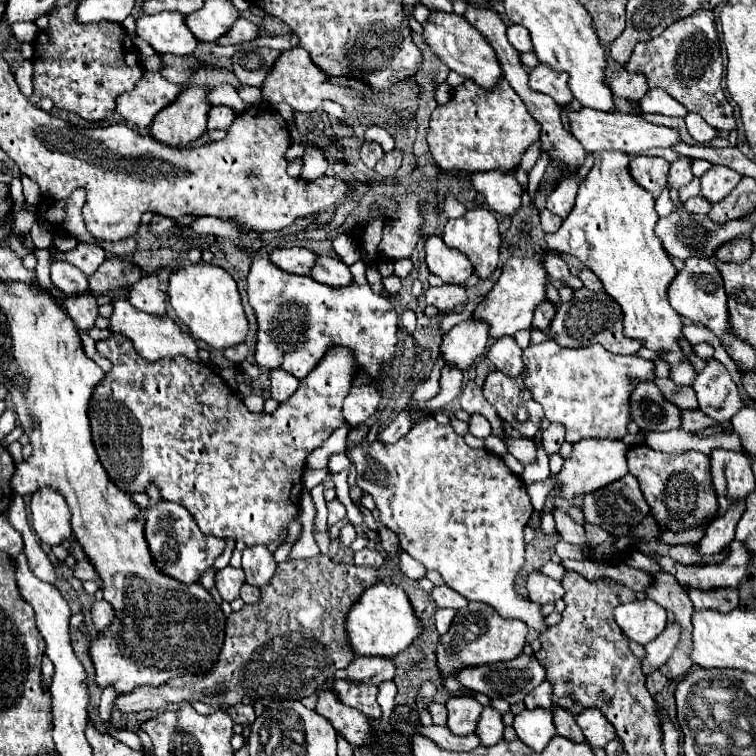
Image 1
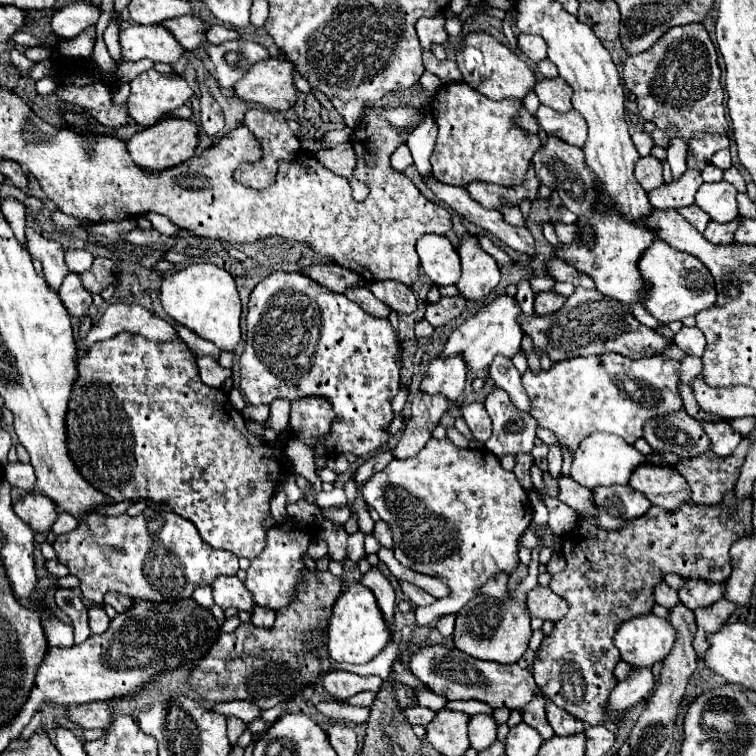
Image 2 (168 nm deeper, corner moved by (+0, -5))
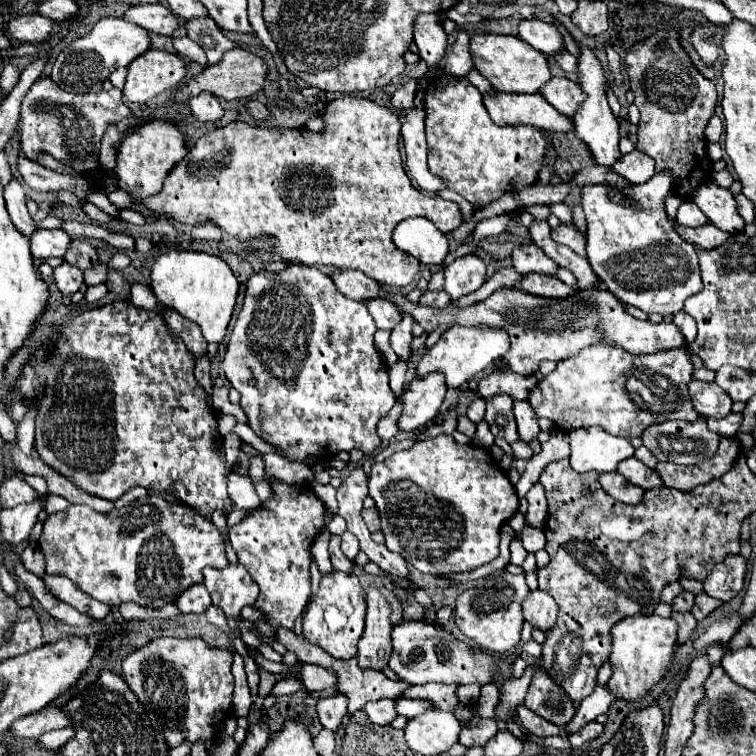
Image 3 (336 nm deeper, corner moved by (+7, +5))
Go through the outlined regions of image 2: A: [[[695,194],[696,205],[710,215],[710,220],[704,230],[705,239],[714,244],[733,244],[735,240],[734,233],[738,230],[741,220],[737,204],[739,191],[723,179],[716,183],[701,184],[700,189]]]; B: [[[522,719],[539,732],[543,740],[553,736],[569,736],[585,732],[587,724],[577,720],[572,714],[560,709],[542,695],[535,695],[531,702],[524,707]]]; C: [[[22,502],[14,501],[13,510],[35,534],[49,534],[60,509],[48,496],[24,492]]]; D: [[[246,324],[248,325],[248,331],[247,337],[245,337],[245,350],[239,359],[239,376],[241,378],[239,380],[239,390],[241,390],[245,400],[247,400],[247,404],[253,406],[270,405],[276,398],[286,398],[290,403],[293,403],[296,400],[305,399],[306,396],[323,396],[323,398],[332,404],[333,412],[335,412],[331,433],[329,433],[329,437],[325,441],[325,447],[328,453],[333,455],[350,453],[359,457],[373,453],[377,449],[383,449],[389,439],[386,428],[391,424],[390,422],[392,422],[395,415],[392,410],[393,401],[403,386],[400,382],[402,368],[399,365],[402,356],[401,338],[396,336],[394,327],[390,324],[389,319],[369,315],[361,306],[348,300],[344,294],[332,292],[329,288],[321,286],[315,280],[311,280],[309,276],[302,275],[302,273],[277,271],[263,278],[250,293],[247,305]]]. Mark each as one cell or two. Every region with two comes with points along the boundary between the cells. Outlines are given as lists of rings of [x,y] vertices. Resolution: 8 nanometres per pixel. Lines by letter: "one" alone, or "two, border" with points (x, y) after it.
A: two, border (738, 217), (725, 223), (710, 219)
B: two, border (546, 699), (544, 708), (546, 718), (555, 734)
C: one
D: one

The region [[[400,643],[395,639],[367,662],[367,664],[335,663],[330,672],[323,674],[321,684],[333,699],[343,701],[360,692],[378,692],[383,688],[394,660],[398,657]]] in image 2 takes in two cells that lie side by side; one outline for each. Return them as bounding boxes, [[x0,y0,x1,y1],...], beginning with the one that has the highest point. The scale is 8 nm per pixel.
[[332,639,400,682],[321,670,383,701]]

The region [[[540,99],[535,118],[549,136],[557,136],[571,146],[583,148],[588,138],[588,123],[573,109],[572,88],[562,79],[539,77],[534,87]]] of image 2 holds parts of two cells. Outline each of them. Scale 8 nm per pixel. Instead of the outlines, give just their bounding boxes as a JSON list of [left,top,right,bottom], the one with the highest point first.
[[533,77,573,113],[535,105,588,148]]

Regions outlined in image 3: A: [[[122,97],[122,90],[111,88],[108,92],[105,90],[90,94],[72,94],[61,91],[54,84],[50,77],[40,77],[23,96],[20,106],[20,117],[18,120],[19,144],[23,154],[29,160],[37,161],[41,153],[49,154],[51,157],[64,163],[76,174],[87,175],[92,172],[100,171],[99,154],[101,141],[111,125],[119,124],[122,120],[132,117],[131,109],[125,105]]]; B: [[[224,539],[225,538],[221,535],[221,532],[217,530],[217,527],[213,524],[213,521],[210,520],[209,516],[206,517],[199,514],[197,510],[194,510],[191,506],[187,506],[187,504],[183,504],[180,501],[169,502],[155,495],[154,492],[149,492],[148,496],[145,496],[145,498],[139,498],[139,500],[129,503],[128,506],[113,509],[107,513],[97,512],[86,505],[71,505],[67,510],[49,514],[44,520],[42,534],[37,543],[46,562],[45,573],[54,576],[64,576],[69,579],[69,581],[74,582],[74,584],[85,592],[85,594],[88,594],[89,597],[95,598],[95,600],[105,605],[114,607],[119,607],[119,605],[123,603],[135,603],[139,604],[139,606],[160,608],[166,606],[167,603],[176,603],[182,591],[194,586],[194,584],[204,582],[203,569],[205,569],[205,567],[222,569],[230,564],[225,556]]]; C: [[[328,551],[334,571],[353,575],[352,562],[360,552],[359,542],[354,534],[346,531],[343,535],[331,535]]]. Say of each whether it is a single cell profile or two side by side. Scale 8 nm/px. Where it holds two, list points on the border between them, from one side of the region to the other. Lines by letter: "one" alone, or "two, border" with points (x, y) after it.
A: one
B: one
C: two, border (340, 535), (339, 549), (351, 563)

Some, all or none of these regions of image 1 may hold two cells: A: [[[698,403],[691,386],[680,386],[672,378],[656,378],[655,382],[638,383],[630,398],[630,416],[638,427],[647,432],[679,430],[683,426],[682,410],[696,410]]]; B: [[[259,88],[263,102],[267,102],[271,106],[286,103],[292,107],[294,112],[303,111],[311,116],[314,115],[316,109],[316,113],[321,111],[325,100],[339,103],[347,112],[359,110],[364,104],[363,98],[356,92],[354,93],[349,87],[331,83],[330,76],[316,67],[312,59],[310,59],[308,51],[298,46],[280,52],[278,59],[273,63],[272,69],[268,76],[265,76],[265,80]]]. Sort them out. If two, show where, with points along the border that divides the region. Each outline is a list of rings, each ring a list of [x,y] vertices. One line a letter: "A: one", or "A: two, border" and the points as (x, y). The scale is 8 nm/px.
A: two, border (655, 382), (657, 388), (681, 410)
B: one

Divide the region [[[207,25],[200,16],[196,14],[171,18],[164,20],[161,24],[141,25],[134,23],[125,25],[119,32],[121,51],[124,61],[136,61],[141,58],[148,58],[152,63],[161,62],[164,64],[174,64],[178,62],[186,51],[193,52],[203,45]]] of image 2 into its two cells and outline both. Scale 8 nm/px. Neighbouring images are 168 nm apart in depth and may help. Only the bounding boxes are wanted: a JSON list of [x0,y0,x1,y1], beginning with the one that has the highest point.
[[161,14,207,52],[119,23,187,64]]

